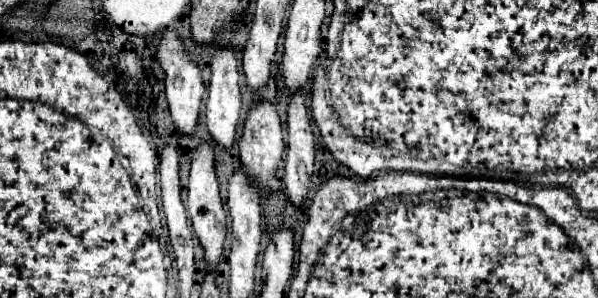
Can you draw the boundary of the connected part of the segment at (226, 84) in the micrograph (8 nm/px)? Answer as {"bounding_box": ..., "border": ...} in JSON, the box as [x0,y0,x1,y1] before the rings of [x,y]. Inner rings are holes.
{"bounding_box":[206,47,240,149],"border":[[[218,47],[214,57],[212,57],[212,77],[208,83],[208,103],[206,103],[206,125],[210,129],[212,139],[230,149],[234,145],[234,133],[236,133],[236,123],[240,115],[240,71],[238,71],[238,61],[232,49],[228,47]]]}

